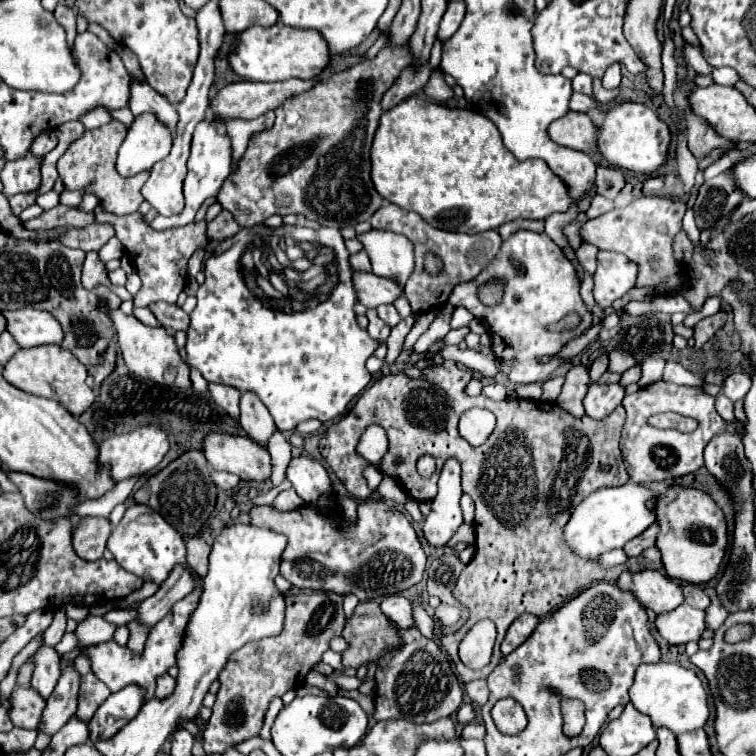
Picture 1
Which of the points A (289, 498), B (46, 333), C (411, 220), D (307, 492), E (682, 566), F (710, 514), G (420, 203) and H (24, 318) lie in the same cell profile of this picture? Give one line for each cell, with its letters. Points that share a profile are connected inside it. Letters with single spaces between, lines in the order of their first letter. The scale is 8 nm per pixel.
A
B H
C
D
E F
G

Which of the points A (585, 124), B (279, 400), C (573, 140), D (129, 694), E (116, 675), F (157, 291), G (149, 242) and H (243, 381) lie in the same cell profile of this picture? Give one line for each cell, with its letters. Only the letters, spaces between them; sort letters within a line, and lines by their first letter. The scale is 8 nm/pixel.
A C
B H
D
E
F G

